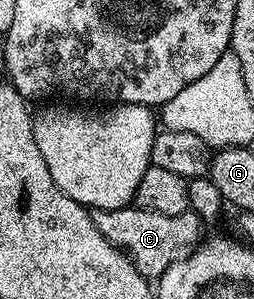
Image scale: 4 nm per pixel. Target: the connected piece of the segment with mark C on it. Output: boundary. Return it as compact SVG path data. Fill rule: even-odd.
M134 206L105 210L97 208L91 212L93 222L113 246L120 248L133 262L133 266L148 278L158 278L169 270L172 262L192 251L204 235L204 221L193 211L181 214L153 214L153 210L141 210Z

